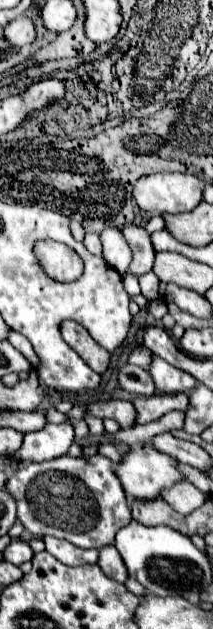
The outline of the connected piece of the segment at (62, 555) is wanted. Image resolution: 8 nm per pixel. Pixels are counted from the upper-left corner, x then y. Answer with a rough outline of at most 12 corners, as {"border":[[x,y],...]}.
{"border":[[44,537],[46,551],[64,565],[98,561],[96,549]]}

